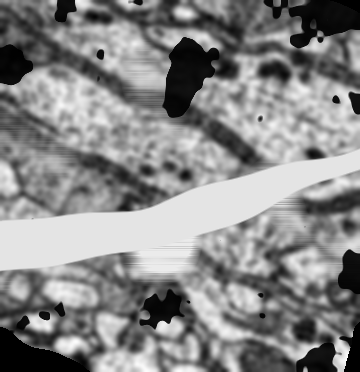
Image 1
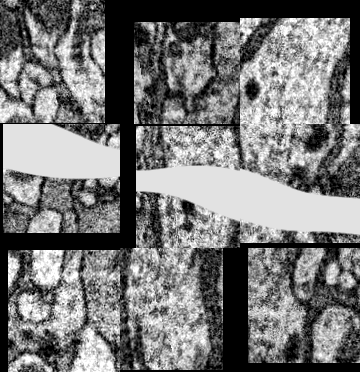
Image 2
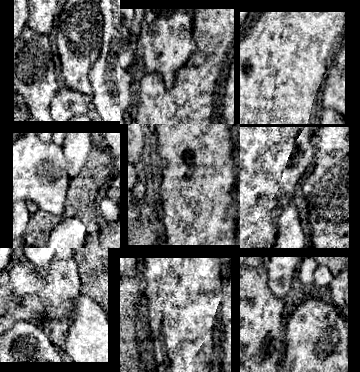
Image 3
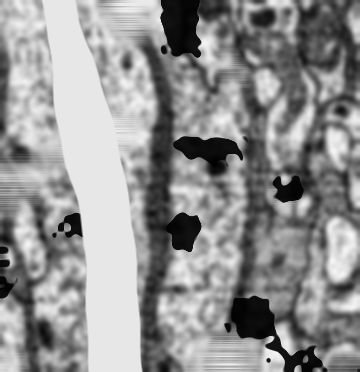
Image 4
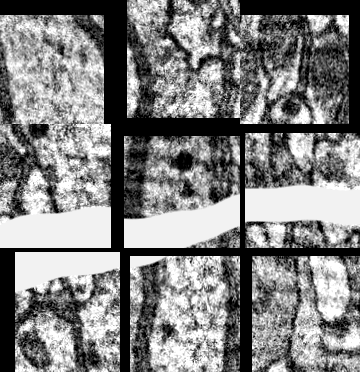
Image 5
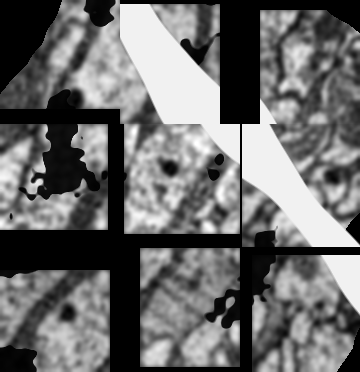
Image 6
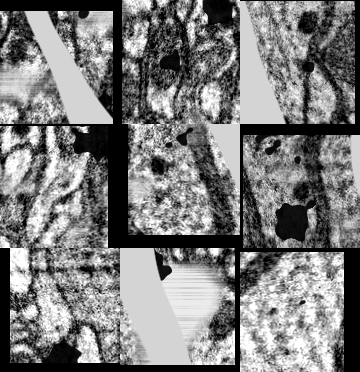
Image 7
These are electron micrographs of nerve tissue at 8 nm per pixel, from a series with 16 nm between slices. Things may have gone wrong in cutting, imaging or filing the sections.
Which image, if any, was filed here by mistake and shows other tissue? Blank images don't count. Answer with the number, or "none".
none

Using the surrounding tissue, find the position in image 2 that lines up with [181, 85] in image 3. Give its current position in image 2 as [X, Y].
[201, 110]

